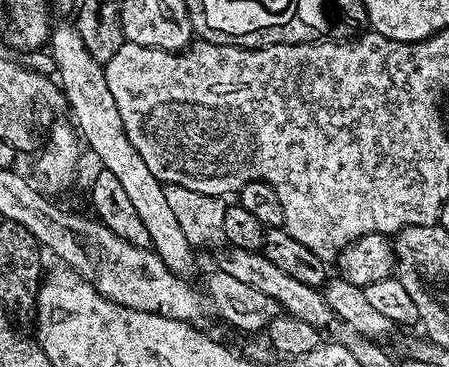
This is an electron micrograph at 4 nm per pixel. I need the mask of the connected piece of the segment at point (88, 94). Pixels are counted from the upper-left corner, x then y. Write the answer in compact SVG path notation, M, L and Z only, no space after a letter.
M65 23L59 24L58 27L56 24L52 28L47 51L53 54L61 94L65 97L68 110L73 110L72 122L80 138L89 142L90 149L97 154L97 159L101 162L100 166L119 177L127 198L130 199L131 205L135 205L135 210L147 229L152 250L157 252L167 269L171 269L176 275L193 277L197 271L197 259L193 256L194 244L187 241L187 233L183 233L171 205L167 205L165 187L157 180L155 173L147 169L147 161L139 157L135 145L131 145L123 129L123 117L119 117L115 97L111 97L111 89L107 86L104 66L95 61L91 53L87 53L83 37L79 37L76 26L70 24L69 27Z

